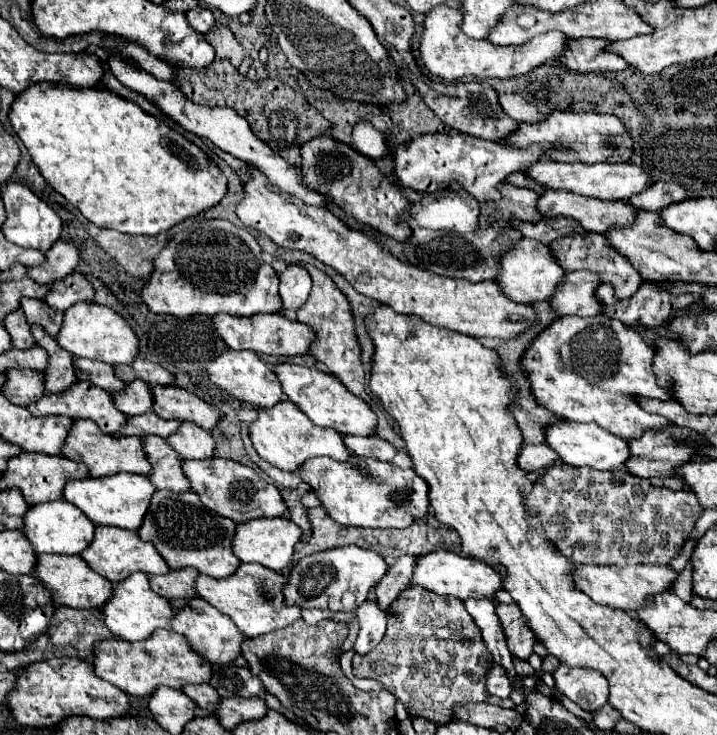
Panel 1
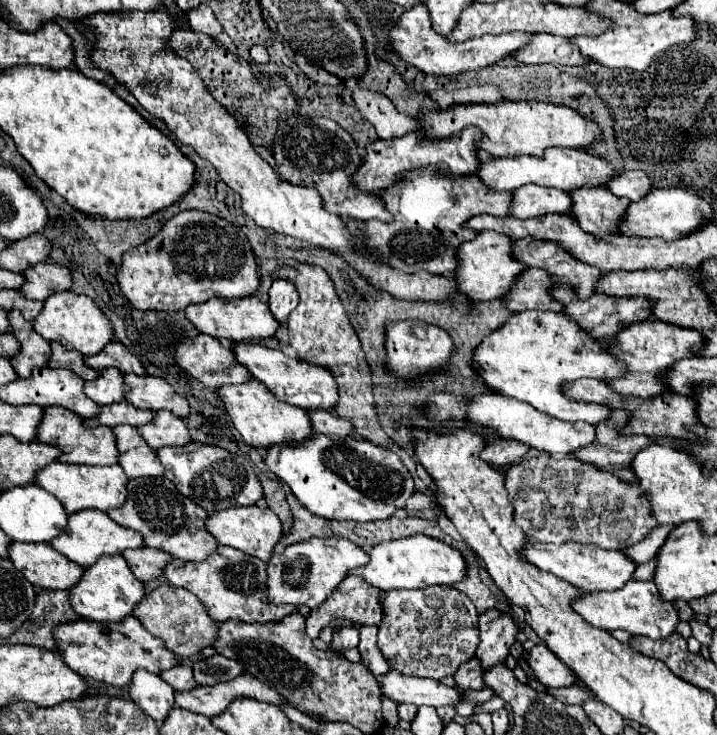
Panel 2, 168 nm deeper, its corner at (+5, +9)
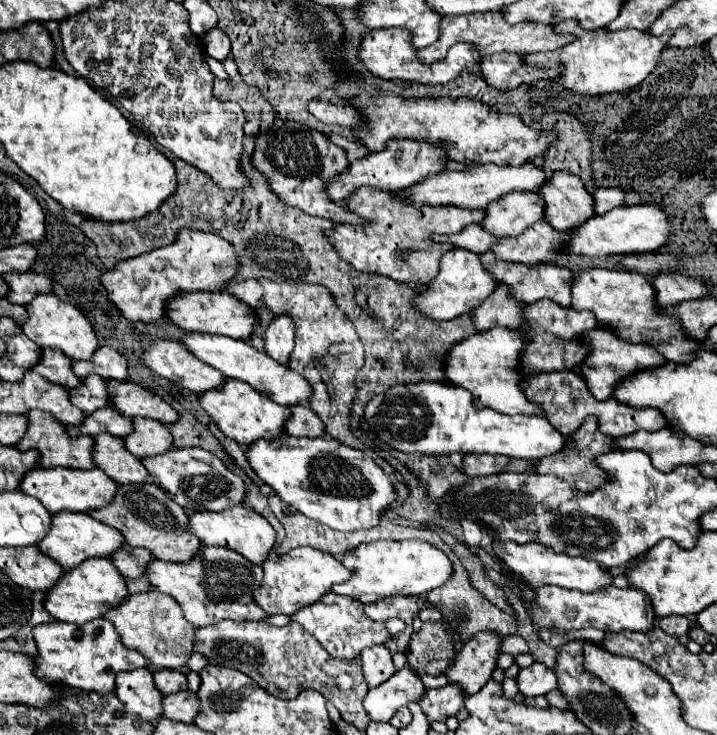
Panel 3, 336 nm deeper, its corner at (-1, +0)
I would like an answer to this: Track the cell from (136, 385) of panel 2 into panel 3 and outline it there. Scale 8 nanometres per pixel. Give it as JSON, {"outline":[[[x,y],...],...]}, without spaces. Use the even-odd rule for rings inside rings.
{"outline":[[[109,381],[109,393],[115,409],[131,419],[151,417],[169,425],[179,417],[179,413],[167,401],[133,381]]]}

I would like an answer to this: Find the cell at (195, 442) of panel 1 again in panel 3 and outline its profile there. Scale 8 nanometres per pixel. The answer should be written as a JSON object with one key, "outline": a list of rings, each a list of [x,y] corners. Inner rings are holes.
{"outline":[[[133,419],[133,425],[135,431],[125,437],[125,447],[135,457],[161,455],[173,449],[171,431],[167,431],[167,425],[155,419]]]}

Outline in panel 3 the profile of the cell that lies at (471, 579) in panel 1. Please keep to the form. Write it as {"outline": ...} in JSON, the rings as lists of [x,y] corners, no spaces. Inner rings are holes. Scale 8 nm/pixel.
{"outline":[[[375,541],[359,545],[343,557],[343,565],[355,569],[355,575],[331,587],[339,595],[359,599],[361,603],[375,603],[391,595],[425,595],[451,579],[451,561],[449,557],[431,547],[425,541]]]}

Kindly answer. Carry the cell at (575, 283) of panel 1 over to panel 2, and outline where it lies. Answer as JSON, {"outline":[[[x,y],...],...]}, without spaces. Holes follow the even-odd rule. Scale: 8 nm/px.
{"outline":[[[523,270],[513,288],[501,296],[503,304],[507,310],[511,312],[523,312],[523,310],[553,310],[559,312],[561,306],[557,306],[557,302],[553,302],[553,298],[549,298],[545,294],[545,290],[549,290],[549,278],[545,278],[545,274],[541,274],[541,270]]]}

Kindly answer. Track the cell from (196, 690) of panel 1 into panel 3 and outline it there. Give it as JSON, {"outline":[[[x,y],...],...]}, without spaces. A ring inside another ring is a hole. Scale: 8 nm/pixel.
{"outline":[[[157,671],[153,675],[155,675],[155,685],[163,695],[187,689],[187,677],[183,671]]]}

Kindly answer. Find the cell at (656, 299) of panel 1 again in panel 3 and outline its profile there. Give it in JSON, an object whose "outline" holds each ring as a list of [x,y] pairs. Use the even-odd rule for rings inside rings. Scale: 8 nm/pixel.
{"outline":[[[541,299],[527,305],[525,319],[527,323],[521,329],[531,333],[531,345],[523,353],[523,367],[531,373],[557,371],[557,369],[561,371],[579,365],[585,359],[585,353],[589,351],[587,343],[583,341],[583,335],[587,335],[593,329],[599,329],[597,319],[591,315],[591,311],[571,311],[559,307],[557,303],[551,303],[549,299]]]}

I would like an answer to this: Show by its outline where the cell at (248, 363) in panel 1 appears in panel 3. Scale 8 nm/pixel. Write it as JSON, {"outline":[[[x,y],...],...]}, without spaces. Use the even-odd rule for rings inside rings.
{"outline":[[[175,341],[153,343],[145,351],[143,361],[153,373],[195,393],[205,393],[225,383],[221,371],[215,371],[215,367],[203,363],[201,359],[195,359],[191,351]]]}

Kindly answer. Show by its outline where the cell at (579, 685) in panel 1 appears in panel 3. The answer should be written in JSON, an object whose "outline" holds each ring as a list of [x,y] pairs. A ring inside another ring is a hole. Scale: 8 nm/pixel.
{"outline":[[[533,663],[531,667],[519,671],[517,683],[519,683],[519,691],[525,697],[537,697],[557,689],[557,675],[553,669],[545,667],[543,663]]]}

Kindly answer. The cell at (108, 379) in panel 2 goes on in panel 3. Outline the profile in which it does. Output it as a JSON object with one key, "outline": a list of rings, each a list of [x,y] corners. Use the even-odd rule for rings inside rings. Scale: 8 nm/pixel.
{"outline":[[[91,373],[83,379],[83,385],[69,391],[71,403],[77,405],[85,415],[91,415],[91,411],[103,409],[111,403],[111,395],[107,395],[107,381],[103,381],[99,375]]]}

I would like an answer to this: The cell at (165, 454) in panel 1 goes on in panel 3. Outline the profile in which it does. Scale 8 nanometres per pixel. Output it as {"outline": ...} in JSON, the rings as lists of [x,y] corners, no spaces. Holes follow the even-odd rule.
{"outline":[[[109,433],[97,435],[93,455],[95,455],[97,467],[103,469],[119,485],[151,481],[141,459],[137,459],[135,455],[131,455],[123,447],[121,437],[115,437],[115,435],[109,435]]]}

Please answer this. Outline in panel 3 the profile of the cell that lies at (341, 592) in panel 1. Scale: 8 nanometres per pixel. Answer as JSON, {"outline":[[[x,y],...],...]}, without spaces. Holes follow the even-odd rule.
{"outline":[[[299,547],[285,555],[267,559],[263,563],[263,571],[265,577],[261,587],[255,591],[255,603],[259,603],[259,607],[269,615],[293,615],[295,611],[317,603],[325,593],[331,591],[331,585],[351,579],[351,571],[347,571],[347,567],[343,567],[343,563],[337,561],[337,557],[311,547]]]}

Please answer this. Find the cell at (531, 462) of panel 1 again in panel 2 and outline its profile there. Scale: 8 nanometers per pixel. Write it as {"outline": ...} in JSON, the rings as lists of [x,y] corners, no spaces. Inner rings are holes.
{"outline":[[[497,438],[481,450],[481,460],[495,466],[511,466],[511,464],[517,464],[527,450],[529,446],[521,446],[521,442]]]}

